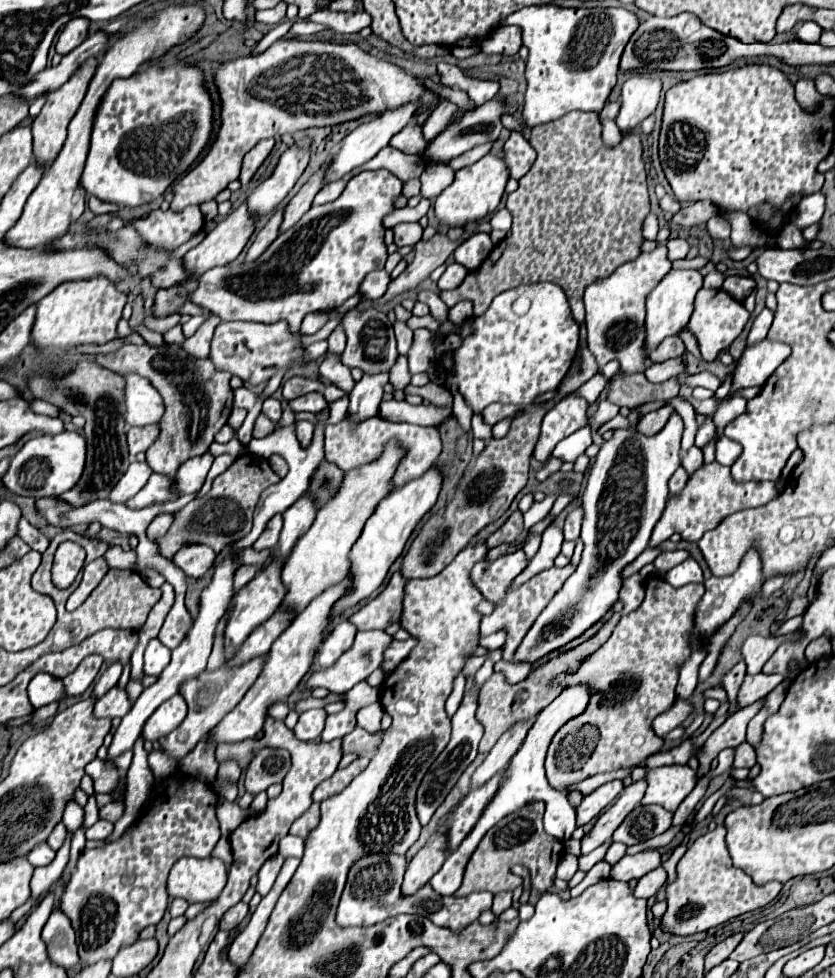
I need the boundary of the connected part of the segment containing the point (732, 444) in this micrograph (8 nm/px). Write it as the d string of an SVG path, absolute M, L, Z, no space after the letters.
M722 436L716 442L716 460L722 464L722 466L731 466L734 464L734 460L742 453L742 447L735 441L728 439L726 436Z

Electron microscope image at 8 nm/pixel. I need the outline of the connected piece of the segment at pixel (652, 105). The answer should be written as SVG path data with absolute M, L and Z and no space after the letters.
M632 76L622 86L622 108L616 124L622 132L632 130L644 118L648 118L660 102L662 82L658 78Z

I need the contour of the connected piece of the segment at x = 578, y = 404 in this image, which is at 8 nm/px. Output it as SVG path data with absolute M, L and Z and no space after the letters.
M576 394L562 398L542 420L542 430L540 430L538 444L534 448L534 458L538 462L546 462L554 446L562 438L584 428L586 410L588 410L588 402L584 398L576 398Z

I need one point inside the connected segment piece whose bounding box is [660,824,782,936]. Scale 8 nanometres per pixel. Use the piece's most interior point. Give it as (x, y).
(708, 890)

